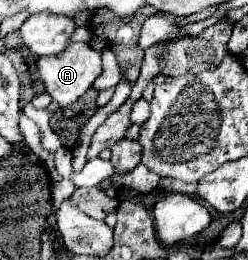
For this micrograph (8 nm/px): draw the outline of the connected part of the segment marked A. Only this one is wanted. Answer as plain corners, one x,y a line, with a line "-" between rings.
72,42
62,54
42,56
38,60
38,78
44,82
46,92
56,100
60,106
68,106
78,100
88,88
92,88
94,80
102,74
102,54
94,50
86,42

